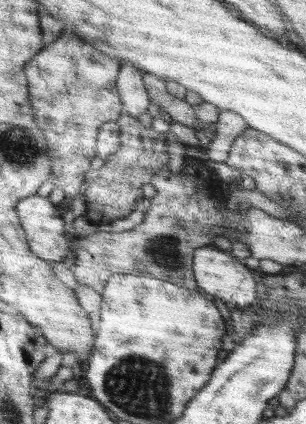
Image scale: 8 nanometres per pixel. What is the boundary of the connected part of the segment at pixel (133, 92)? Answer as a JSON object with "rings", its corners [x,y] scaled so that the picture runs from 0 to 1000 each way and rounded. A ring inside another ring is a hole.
{"rings":[[[399,149],[379,193],[379,210],[405,252],[405,267],[451,278],[477,267],[487,219],[471,196],[474,167],[458,167],[425,149]]]}

